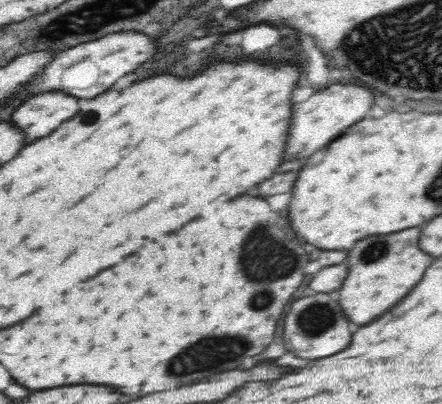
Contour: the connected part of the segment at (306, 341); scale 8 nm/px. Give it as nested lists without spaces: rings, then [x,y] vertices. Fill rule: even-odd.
[[[316,293],[303,297],[288,309],[289,313],[284,317],[285,339],[289,351],[297,351],[303,359],[315,359],[315,357],[331,357],[339,351],[347,349],[353,341],[353,333],[359,329],[359,325],[351,323],[347,313],[341,307],[341,301],[337,293]]]

